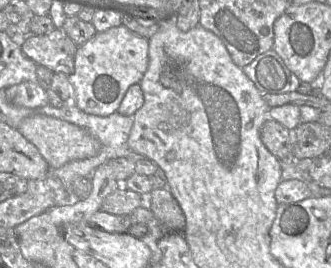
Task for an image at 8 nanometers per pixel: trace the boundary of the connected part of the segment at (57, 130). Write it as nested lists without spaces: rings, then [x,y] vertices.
[[[34,114],[23,119],[18,131],[37,147],[50,169],[60,168],[71,161],[93,157],[101,150],[100,141],[87,129],[42,114]]]

